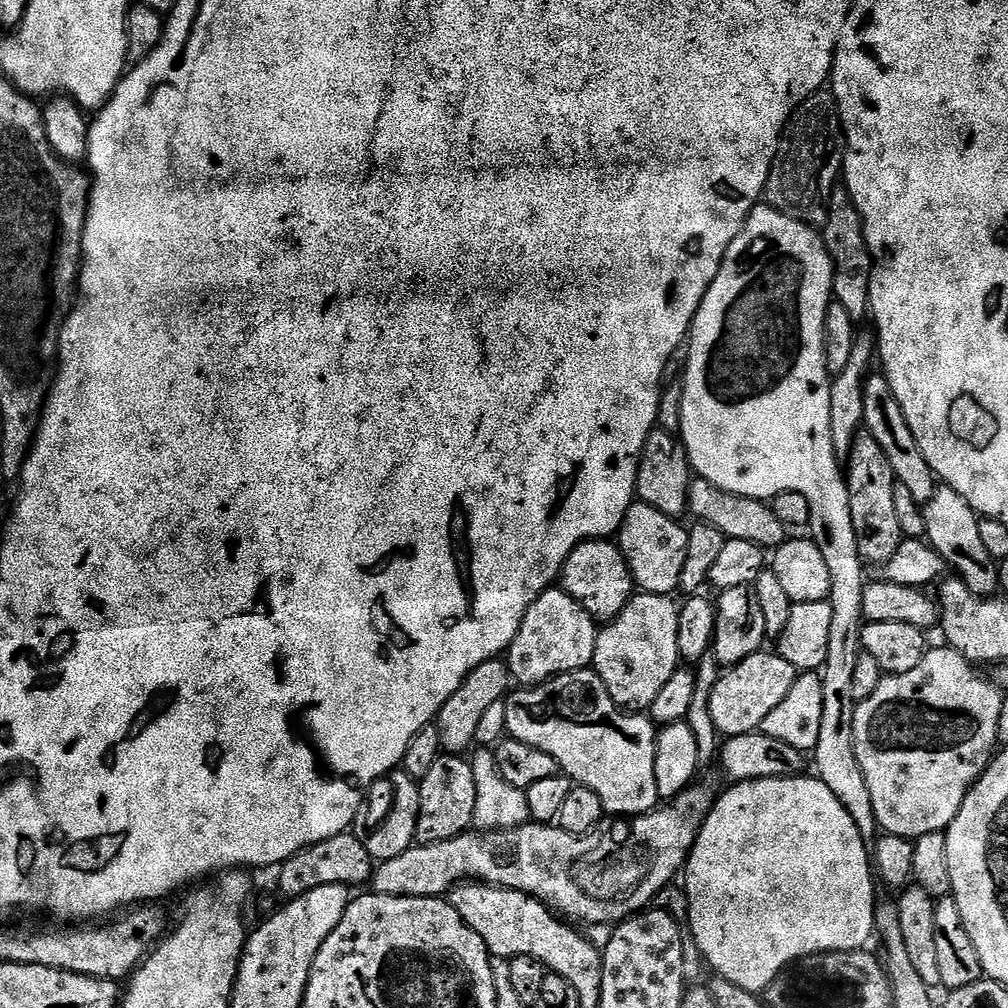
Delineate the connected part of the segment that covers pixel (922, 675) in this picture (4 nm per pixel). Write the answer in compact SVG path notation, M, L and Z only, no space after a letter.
M929 647L925 651L922 662L914 666L914 670L906 670L906 674L897 676L885 675L880 681L878 690L870 694L870 698L859 701L854 714L854 754L858 754L858 766L862 766L862 774L866 774L866 786L870 789L870 802L874 802L874 814L877 825L889 836L901 836L903 839L914 842L920 836L944 832L952 825L958 810L962 810L962 802L966 794L975 786L981 774L987 770L997 751L996 735L998 734L998 714L1002 714L1002 702L1005 697L1001 689L992 683L991 679L979 676L977 669L968 659L958 654L953 648Z

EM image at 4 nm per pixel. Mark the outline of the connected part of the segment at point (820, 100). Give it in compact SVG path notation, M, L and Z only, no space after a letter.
M821 90L815 92L810 98L806 98L806 102L802 102L794 110L794 114L789 118L788 125L784 127L784 135L780 141L780 150L777 152L772 169L768 175L768 181L764 187L763 199L774 210L778 210L782 214L786 214L790 218L794 218L803 224L810 224L813 226L822 226L828 220L828 204L832 200L833 192L837 191L838 181L842 176L842 169L844 167L844 128L840 125L840 111L836 109L836 100L833 98L831 91Z

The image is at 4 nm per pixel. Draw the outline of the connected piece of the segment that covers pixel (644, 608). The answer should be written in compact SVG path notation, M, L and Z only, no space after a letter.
M649 592L633 595L629 604L596 633L592 668L606 686L616 707L629 712L647 710L670 674L681 667L678 650L678 618L680 604L672 596Z

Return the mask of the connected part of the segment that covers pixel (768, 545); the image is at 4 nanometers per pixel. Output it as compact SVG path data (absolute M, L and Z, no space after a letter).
M699 478L693 479L688 488L687 511L692 514L692 520L709 524L730 540L754 542L765 550L775 550L784 543L786 529L778 518L774 518L771 507L763 500L751 500L738 494L730 494L718 486Z

